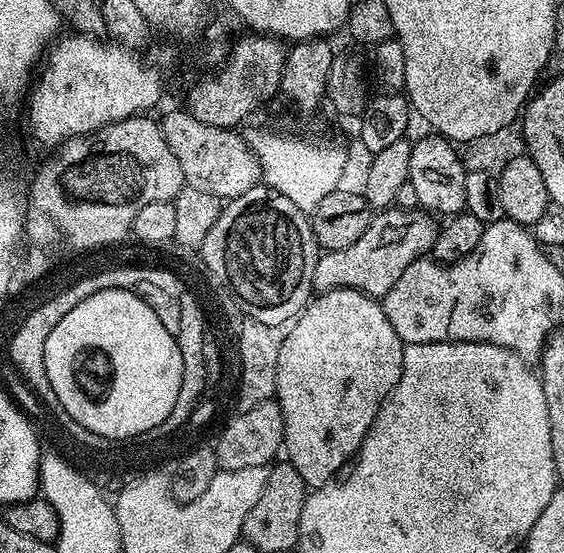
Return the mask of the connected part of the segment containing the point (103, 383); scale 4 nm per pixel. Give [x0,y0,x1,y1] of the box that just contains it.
[45,287,181,439]

